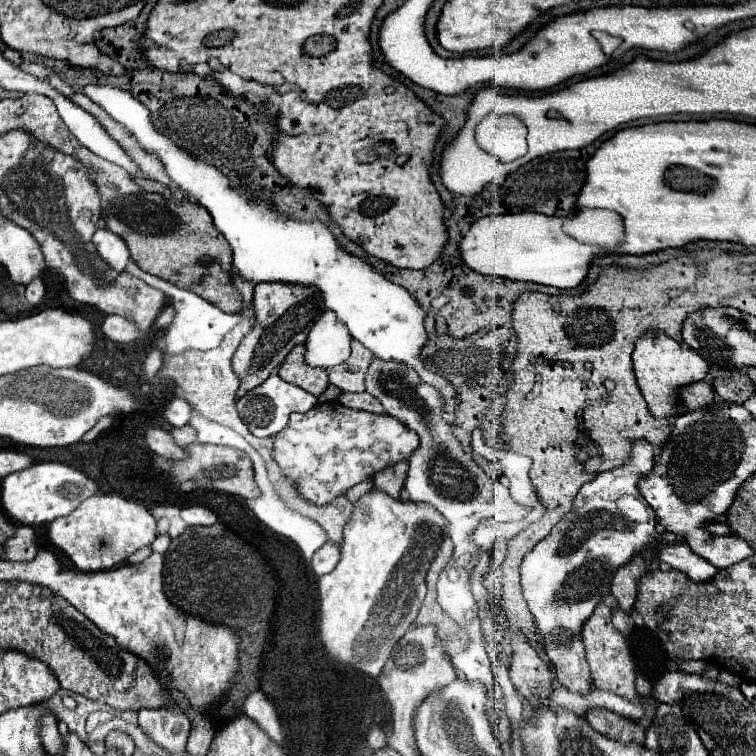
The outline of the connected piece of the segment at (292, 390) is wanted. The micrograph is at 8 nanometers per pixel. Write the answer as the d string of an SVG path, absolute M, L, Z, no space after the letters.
M278 375L268 377L262 385L250 389L250 393L240 397L238 403L236 403L240 419L248 425L250 433L256 435L256 437L272 437L272 435L276 435L278 431L282 431L286 427L290 413L294 413L294 411L306 413L314 405L318 405L318 399L314 395L310 395L304 389L298 389L298 387L282 381Z

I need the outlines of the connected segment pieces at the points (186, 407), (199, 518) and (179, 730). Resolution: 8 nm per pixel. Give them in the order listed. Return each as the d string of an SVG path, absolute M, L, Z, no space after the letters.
M172 399L164 411L164 417L166 421L172 425L172 427L184 427L188 425L190 417L192 417L192 405L184 399Z
M184 507L182 509L182 519L188 523L188 525L214 525L216 523L216 515L206 509L206 507Z
M142 709L138 725L168 753L186 753L190 719L176 709Z

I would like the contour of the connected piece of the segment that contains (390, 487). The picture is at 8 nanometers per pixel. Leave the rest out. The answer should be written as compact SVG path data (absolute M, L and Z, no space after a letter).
M402 461L398 465L392 465L390 469L382 469L382 473L374 477L374 487L378 487L380 491L386 489L386 493L392 497L400 497L406 475L408 475L408 461Z

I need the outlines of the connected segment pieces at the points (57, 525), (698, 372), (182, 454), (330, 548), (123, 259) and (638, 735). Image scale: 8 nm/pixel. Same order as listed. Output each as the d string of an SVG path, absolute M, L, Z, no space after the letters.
M98 493L86 499L74 513L52 521L48 527L48 539L72 559L78 571L104 571L122 565L128 555L144 545L152 545L156 537L158 527L154 515L144 505L116 493Z
M648 333L636 341L636 349L632 353L634 373L640 387L640 393L656 419L668 419L682 415L684 411L678 409L678 389L688 385L690 381L704 381L708 375L708 363L690 347L674 341L664 333Z
M150 427L146 431L146 441L148 441L148 447L156 455L160 455L160 457L164 457L168 461L184 461L186 459L186 451L180 445L176 445L172 435L168 431L164 431L164 429Z
M322 545L314 557L312 557L312 571L316 575L324 575L324 573L330 573L340 561L340 545Z
M106 227L98 229L92 237L98 255L116 271L124 271L126 263L130 261L130 251L126 249L126 241L116 233L110 233Z
M590 709L586 713L586 719L592 725L592 729L602 733L604 737L610 737L610 739L622 741L622 743L644 745L646 733L644 733L644 727L638 725L636 721L624 719L624 717L610 713L606 709Z

